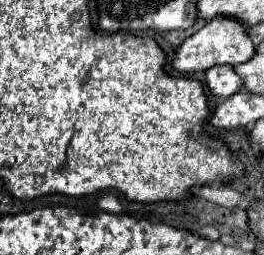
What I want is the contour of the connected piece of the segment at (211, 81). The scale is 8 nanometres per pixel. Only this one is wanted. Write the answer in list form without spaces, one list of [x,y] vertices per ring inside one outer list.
[[[216,65],[206,71],[206,87],[216,97],[228,97],[240,91],[240,79],[236,79],[236,73],[232,67]]]

